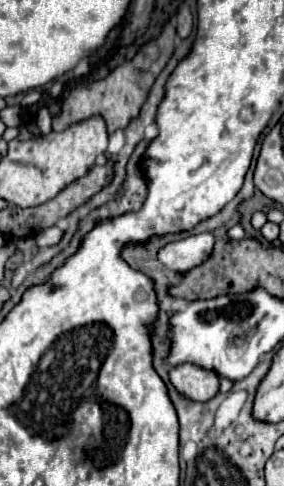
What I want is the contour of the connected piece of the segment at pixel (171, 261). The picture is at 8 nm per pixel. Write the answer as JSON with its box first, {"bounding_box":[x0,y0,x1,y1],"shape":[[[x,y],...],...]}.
{"bounding_box":[157,233,215,273],"shape":[[[211,233],[189,235],[179,241],[171,241],[157,251],[157,259],[175,273],[185,273],[191,267],[197,267],[213,251],[215,237]]]}

